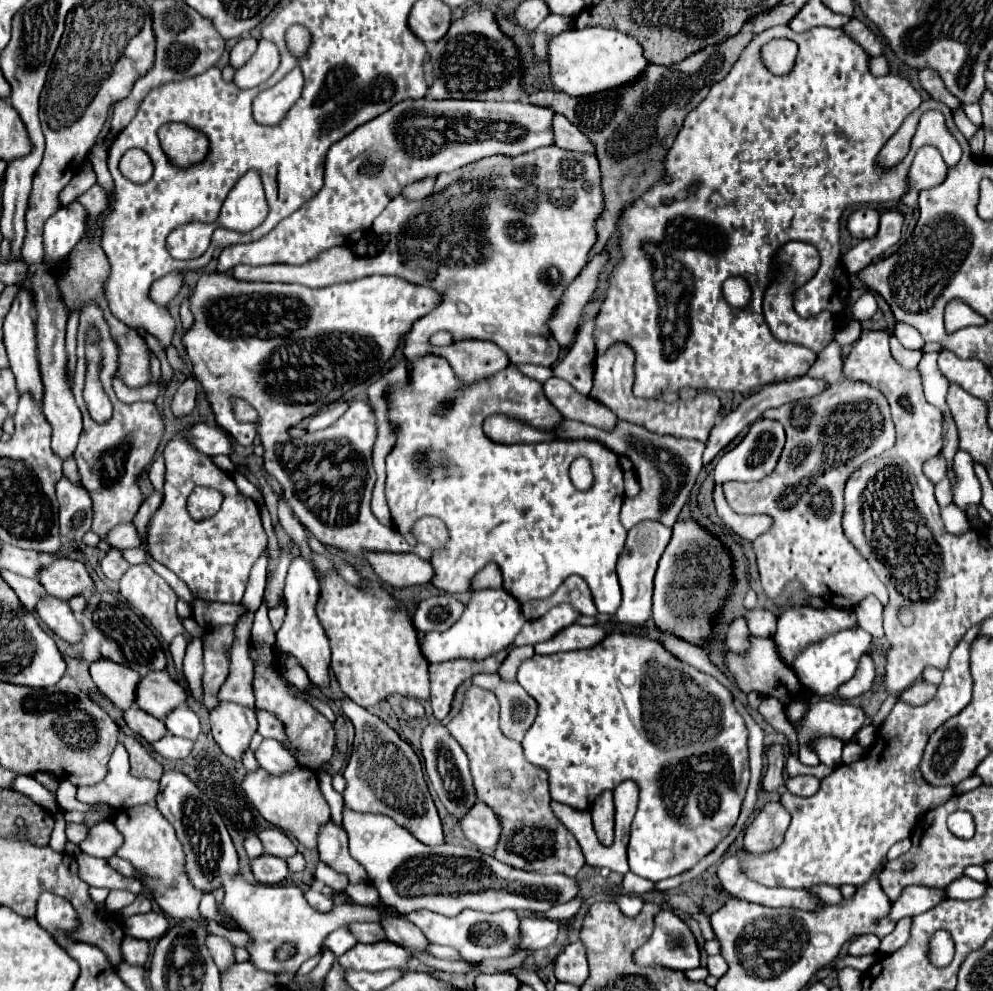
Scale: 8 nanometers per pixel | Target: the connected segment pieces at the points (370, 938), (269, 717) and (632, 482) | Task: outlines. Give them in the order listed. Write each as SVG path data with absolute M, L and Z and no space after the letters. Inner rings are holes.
M361 922L361 924L351 924L347 926L351 928L351 932L355 932L355 938L363 944L373 944L373 942L381 942L381 940L387 940L385 936L385 930L381 924L367 924L367 922Z
M257 710L257 720L259 720L259 734L261 734L263 738L273 738L273 740L281 742L283 748L285 748L293 758L299 756L299 750L297 750L295 746L291 746L291 742L287 740L285 726L283 726L283 722L281 722L277 716L273 716L273 714L267 712L267 710Z
M633 470L625 472L625 496L629 496L629 498L631 498L631 496L637 496L639 490L641 490L641 486L639 486L637 474L635 474Z

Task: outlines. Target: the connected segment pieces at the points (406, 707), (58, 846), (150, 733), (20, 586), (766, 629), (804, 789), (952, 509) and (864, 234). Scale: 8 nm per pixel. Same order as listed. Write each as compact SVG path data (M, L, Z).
M405 698L401 702L401 708L409 718L422 718L425 714L423 705L414 698Z
M57 814L55 818L55 828L53 828L53 834L51 834L51 842L49 846L57 852L63 852L65 850L65 844L67 844L67 838L65 838L65 820L61 814Z
M137 706L125 710L125 722L135 734L145 738L147 742L155 742L155 740L159 740L159 738L163 738L167 734L167 728L165 728L165 724L161 720L157 720L155 716L143 712Z
M1 570L1 572L3 572L3 578L7 578L7 584L11 584L15 594L19 596L23 608L27 608L29 612L35 612L37 604L47 598L47 592L39 584L39 580L31 580L31 578L25 578L7 570Z
M751 610L751 612L747 612L747 624L749 624L749 630L753 636L773 638L777 616L769 610Z
M815 776L789 778L785 784L787 784L787 790L795 796L813 796L819 790L819 780L815 780Z
M945 506L945 508L941 508L941 518L945 522L947 532L951 532L951 534L961 534L963 530L969 528L967 516L961 512L959 506Z
M859 208L849 216L847 228L855 238L873 238L879 230L879 212L875 208Z

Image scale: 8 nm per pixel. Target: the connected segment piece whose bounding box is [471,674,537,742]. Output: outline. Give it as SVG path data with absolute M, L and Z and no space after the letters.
M479 674L471 682L497 696L501 704L501 732L521 742L537 716L537 702L517 682L505 682L499 674Z

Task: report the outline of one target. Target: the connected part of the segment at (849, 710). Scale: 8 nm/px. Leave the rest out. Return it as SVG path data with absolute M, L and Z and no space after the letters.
M819 700L811 704L801 722L795 724L799 738L799 760L810 766L820 763L809 748L809 740L819 734L831 734L841 740L849 740L863 724L865 712L857 706L843 706L837 700Z

